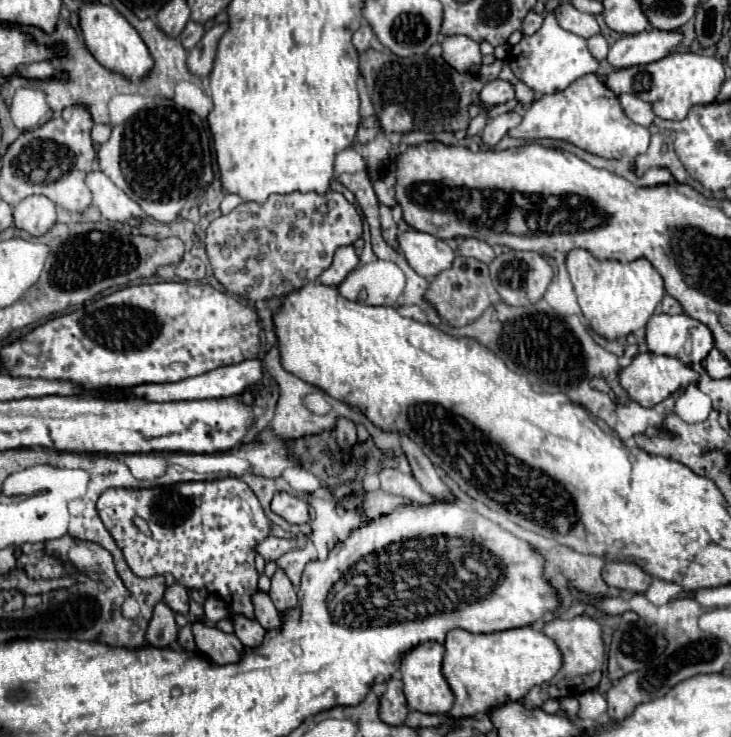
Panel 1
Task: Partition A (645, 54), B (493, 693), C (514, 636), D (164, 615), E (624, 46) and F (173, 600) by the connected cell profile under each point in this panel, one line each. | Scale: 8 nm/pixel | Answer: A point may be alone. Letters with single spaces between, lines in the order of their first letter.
A E
B C
D
F

